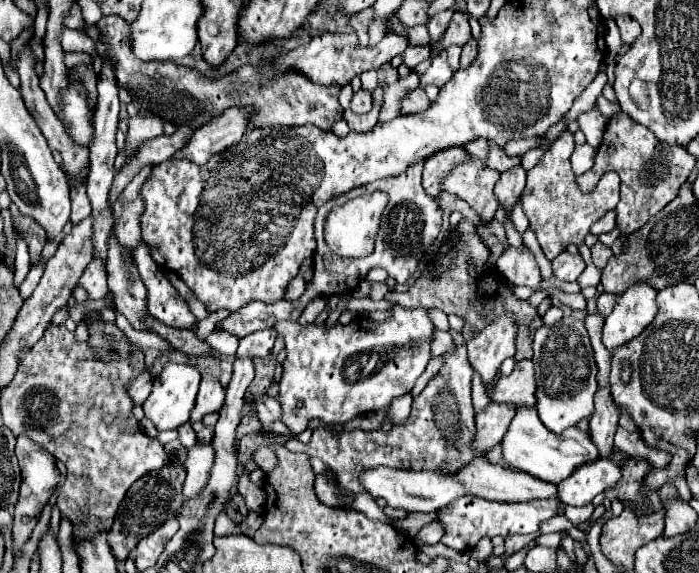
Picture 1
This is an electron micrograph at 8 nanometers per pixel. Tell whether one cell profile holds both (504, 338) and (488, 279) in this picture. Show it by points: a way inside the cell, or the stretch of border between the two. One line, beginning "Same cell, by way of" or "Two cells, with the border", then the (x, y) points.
Two cells, with the border (467, 341), (470, 341), (480, 330), (483, 330), (492, 320), (495, 320), (496, 316), (510, 313), (518, 323), (516, 353), (513, 357)

